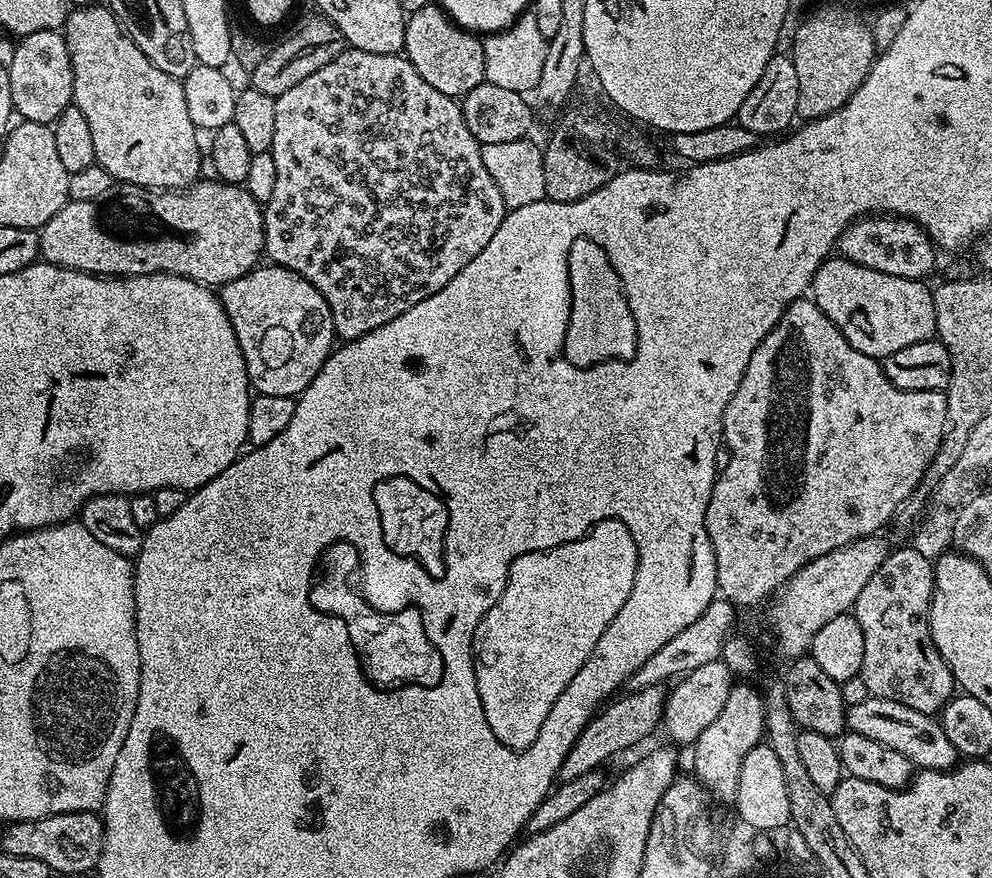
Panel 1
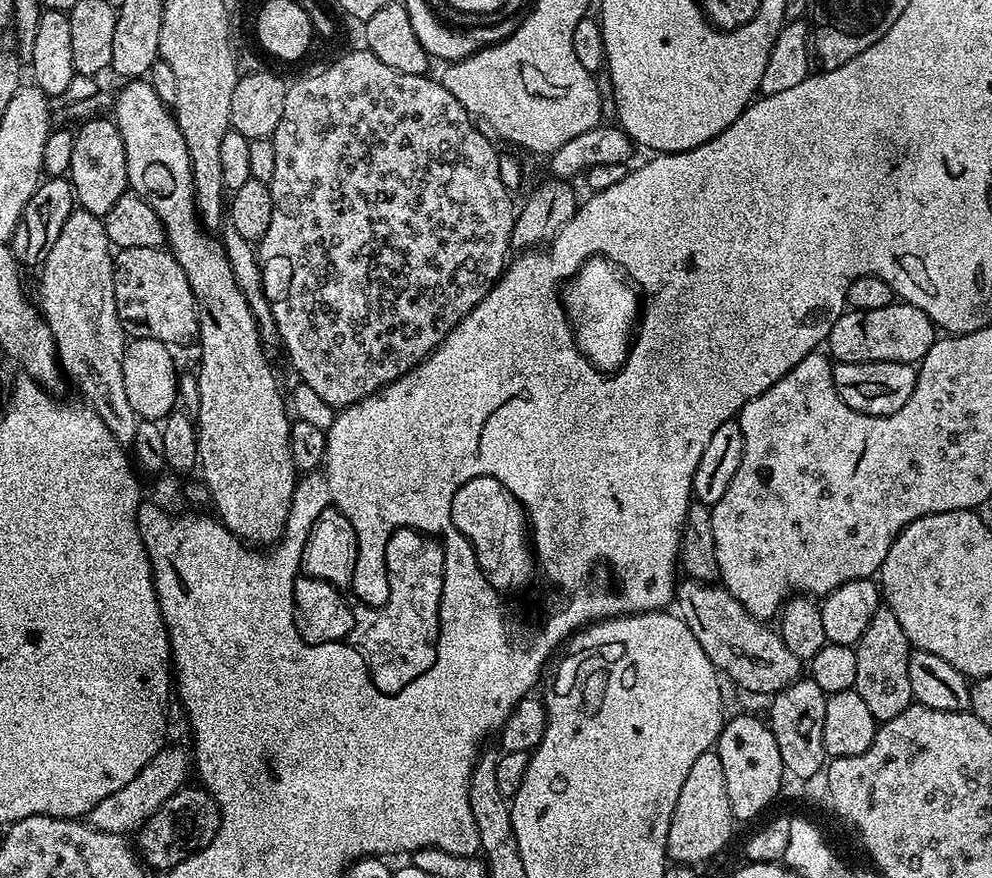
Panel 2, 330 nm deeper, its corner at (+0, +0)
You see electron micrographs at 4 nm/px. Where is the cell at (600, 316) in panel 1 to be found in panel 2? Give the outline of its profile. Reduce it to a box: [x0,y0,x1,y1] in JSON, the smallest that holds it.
[561,256,640,374]

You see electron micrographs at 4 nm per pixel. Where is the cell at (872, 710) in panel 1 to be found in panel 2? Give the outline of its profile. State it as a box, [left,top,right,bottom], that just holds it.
[674,578,801,698]

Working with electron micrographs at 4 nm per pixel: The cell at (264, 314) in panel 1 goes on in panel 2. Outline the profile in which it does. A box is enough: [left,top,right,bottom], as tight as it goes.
[112,248,194,346]

